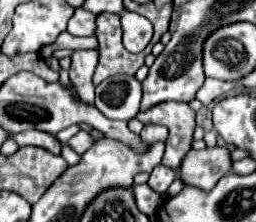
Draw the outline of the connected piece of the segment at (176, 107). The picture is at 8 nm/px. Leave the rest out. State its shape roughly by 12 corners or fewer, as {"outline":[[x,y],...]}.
{"outline":[[161,102],[137,114],[169,128],[163,164],[179,170],[191,150],[195,112],[185,102]]}

